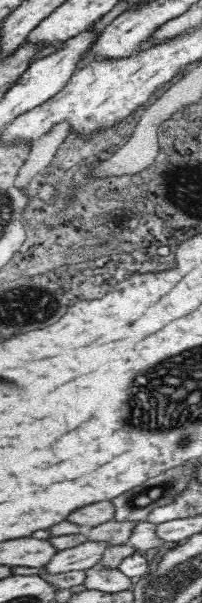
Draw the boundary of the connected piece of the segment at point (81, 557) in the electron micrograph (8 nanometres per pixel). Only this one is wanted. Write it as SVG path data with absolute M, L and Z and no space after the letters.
M89 542L74 548L59 550L43 569L46 574L64 574L74 570L86 570L101 560L106 543Z

